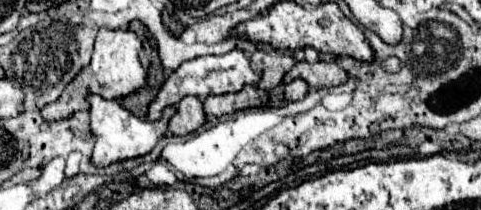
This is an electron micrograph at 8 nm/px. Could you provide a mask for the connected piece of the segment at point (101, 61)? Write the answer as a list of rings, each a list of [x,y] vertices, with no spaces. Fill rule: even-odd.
[[[101,28],[95,40],[95,50],[93,50],[93,58],[91,64],[87,68],[83,68],[73,82],[69,82],[63,90],[63,94],[47,104],[41,110],[41,116],[45,120],[61,120],[71,116],[77,110],[89,110],[87,104],[87,94],[99,94],[105,100],[117,100],[117,98],[125,98],[127,94],[137,92],[139,88],[143,88],[147,84],[147,74],[139,62],[139,48],[141,48],[141,40],[137,38],[135,32],[129,30],[107,30]]]

